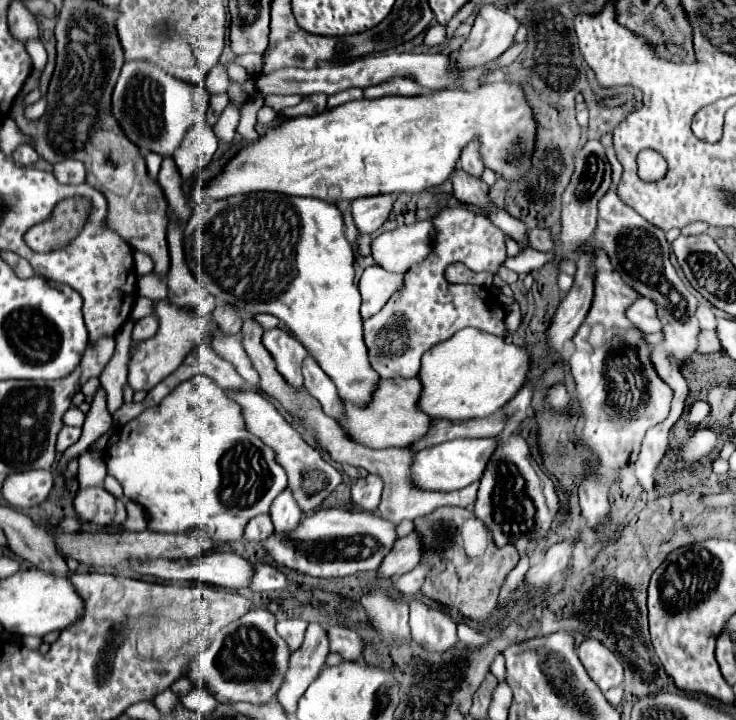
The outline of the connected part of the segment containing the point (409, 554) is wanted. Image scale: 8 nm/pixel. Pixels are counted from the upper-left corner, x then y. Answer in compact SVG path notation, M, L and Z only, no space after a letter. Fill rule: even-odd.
M408 534L406 538L400 538L392 552L384 558L380 568L376 570L376 578L396 578L406 574L408 570L416 568L422 558L422 544L418 534Z

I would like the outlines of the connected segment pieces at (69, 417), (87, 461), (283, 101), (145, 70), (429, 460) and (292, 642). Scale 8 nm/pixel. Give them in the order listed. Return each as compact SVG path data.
M72 406L66 414L64 414L64 424L66 426L82 426L84 422L84 412L78 410L76 406Z
M84 452L78 458L78 462L80 462L80 468L78 468L80 490L102 486L104 478L106 478L106 466L104 466L102 454L100 452Z
M268 96L268 98L264 98L264 102L270 108L274 108L276 112L280 112L282 108L288 108L288 106L296 106L300 100L302 100L302 96Z
M136 60L126 62L120 72L112 94L112 114L142 154L158 152L160 156L172 156L196 118L206 114L204 101L210 101L205 86L174 78L152 62Z
M460 438L460 440L442 442L442 444L418 450L412 456L412 466L410 466L412 486L416 486L420 490L432 490L432 492L460 490L460 488L480 480L480 476L486 468L486 462L494 454L494 450L496 450L494 438Z
M282 620L276 624L276 630L284 638L288 648L294 652L300 646L300 642L304 640L306 626L308 626L308 622L304 622L304 620Z

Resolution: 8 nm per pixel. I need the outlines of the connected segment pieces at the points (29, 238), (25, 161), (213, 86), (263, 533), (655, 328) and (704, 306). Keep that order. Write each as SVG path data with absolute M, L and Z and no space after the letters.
M74 200L56 206L50 220L32 226L26 234L26 244L36 252L50 252L66 246L84 224L84 208Z
M26 144L18 146L18 148L14 150L14 154L12 154L12 160L14 160L16 164L20 164L20 166L32 166L38 158L40 158L40 156L36 154L36 150L34 150L32 146L26 146Z
M216 64L208 78L206 78L206 88L210 94L222 94L222 92L228 92L228 86L232 84L232 80L228 78L226 74L226 68L222 64Z
M258 514L246 524L244 538L250 542L262 542L272 534L272 530L274 530L274 526L270 520L270 514Z
M640 296L628 310L626 310L626 316L628 316L628 320L638 328L638 330L642 330L642 332L660 332L662 330L662 324L660 324L660 320L658 320L658 316L656 316L656 306L648 300L648 298L644 298L644 296Z
M702 302L698 304L696 308L696 318L700 322L700 328L706 328L706 330L714 330L716 326L716 318L714 318L714 308L708 304L708 302Z

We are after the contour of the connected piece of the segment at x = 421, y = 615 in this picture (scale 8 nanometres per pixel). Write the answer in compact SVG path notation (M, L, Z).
M416 600L410 602L410 628L414 642L428 652L442 654L458 644L456 626L450 616Z

